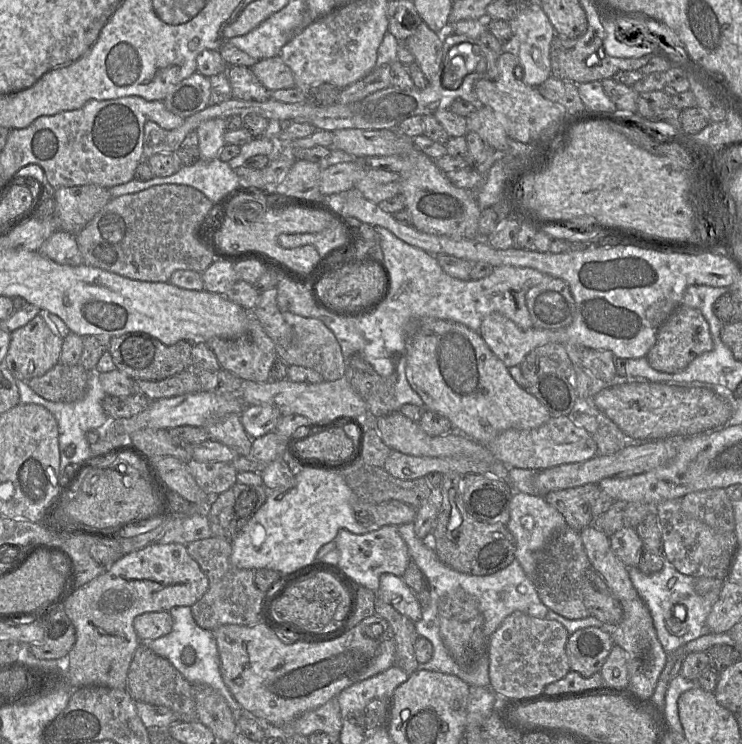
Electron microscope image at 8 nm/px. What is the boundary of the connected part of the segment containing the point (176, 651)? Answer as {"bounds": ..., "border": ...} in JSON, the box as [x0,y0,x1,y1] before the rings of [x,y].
{"bounds":[140,606,248,715],"border":[[[176,606],[171,608],[169,613],[173,619],[171,632],[155,640],[140,642],[140,644],[145,644],[157,655],[167,659],[192,686],[210,686],[217,690],[235,715],[248,712],[237,702],[222,678],[220,657],[213,631],[202,629],[197,625],[192,616],[191,607]]]}

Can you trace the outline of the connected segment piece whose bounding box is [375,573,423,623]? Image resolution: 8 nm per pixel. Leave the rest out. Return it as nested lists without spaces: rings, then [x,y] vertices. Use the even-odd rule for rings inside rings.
[[[391,573],[380,576],[380,586],[376,598],[391,604],[398,612],[411,619],[414,623],[422,618],[422,606],[413,592],[401,577]]]

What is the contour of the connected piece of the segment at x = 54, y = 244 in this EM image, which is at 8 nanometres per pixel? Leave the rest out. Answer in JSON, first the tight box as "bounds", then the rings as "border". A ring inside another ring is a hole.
{"bounds":[38,230,84,266],"border":[[[56,230],[42,244],[38,252],[54,262],[68,266],[84,264],[79,251],[76,234],[64,230]]]}

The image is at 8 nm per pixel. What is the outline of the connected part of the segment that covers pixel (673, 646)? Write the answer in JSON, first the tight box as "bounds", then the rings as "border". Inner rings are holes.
{"bounds":[627,562,722,653],"border":[[[668,562],[661,571],[650,575],[642,573],[637,567],[627,568],[634,588],[650,611],[657,637],[666,653],[673,653],[690,641],[710,633],[706,619],[722,589],[713,589],[705,595],[699,595],[694,589],[695,577],[678,572]],[[676,605],[683,605],[686,608],[686,617],[683,621],[673,616]]]}

